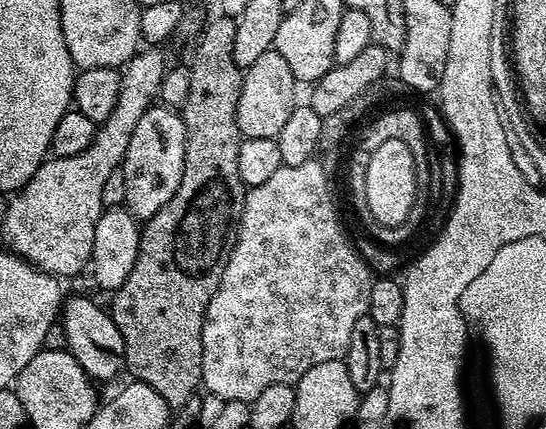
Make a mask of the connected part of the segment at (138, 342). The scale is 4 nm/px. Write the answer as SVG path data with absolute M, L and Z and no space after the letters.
M216 16L210 20L200 31L196 39L197 51L194 52L194 62L191 62L189 71L191 72L191 92L187 92L187 100L183 107L183 117L185 119L185 163L183 164L183 180L179 180L179 188L155 216L151 216L144 225L141 226L141 239L139 240L139 252L135 256L135 268L131 268L131 276L123 280L121 287L112 295L113 306L111 313L113 323L119 328L123 336L125 345L125 356L127 359L128 373L133 373L132 377L136 381L147 384L163 396L163 400L171 408L183 408L187 400L191 400L202 389L203 383L201 373L203 372L203 324L205 323L205 313L211 304L211 296L219 288L219 280L223 280L223 268L227 268L227 260L233 251L233 244L237 241L237 228L241 220L241 210L245 207L245 196L247 187L245 181L239 176L239 148L242 144L242 136L239 132L237 123L237 105L239 104L239 92L241 91L241 79L243 77L242 67L235 64L235 28L237 20L228 16Z

